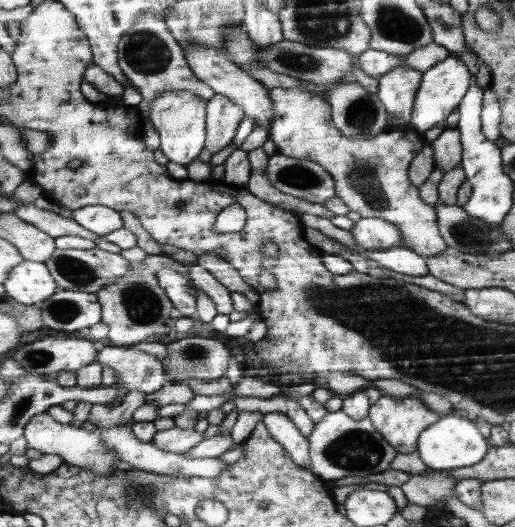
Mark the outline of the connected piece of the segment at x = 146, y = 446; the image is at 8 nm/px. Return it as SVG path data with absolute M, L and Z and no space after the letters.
M133 417L131 422L125 425L112 427L111 429L103 430L102 443L108 449L114 449L120 461L123 461L126 466L142 469L143 471L155 472L170 476L185 476L185 477L217 477L224 469L229 467L219 458L196 458L184 456L182 453L173 453L155 447L151 442L144 442L137 439L132 434Z

